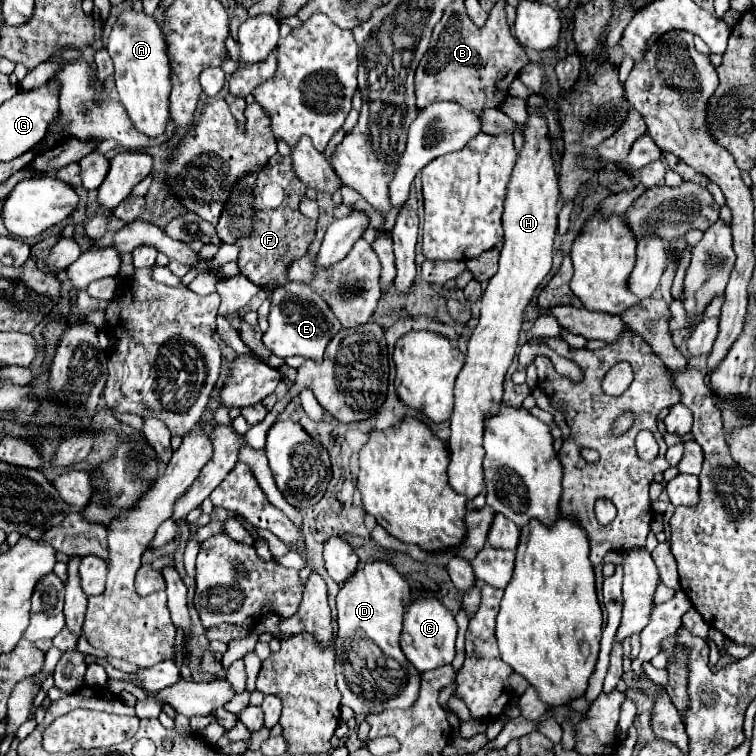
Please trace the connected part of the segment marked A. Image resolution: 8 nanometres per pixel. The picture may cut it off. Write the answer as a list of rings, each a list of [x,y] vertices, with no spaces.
[[[124,11],[112,27],[108,39],[108,53],[114,61],[114,79],[122,105],[126,107],[134,127],[146,137],[160,137],[166,133],[170,121],[170,63],[166,57],[164,35],[154,17],[144,15],[144,11]]]

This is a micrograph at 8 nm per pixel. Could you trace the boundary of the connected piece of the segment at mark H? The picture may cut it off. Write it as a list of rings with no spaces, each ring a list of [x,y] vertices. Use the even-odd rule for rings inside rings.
[[[532,113],[526,121],[524,149],[518,155],[512,179],[508,183],[508,195],[504,201],[504,247],[500,251],[500,267],[488,281],[482,293],[480,319],[468,341],[466,363],[456,379],[454,387],[454,411],[450,417],[452,435],[448,439],[450,465],[448,481],[454,491],[468,497],[470,501],[484,489],[482,473],[482,433],[484,417],[494,415],[502,401],[502,383],[506,371],[516,355],[518,335],[522,329],[524,313],[534,299],[536,289],[552,267],[552,249],[556,235],[558,217],[558,177],[552,161],[552,145],[548,137],[546,121]]]

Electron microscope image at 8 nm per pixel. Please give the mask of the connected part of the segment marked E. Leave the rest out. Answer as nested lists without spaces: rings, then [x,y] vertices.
[[[288,281],[286,285],[272,289],[272,307],[268,313],[268,331],[262,337],[262,343],[276,355],[276,357],[292,357],[300,355],[306,359],[320,361],[328,341],[342,329],[340,321],[332,315],[332,309],[324,299],[312,291],[306,283]]]

